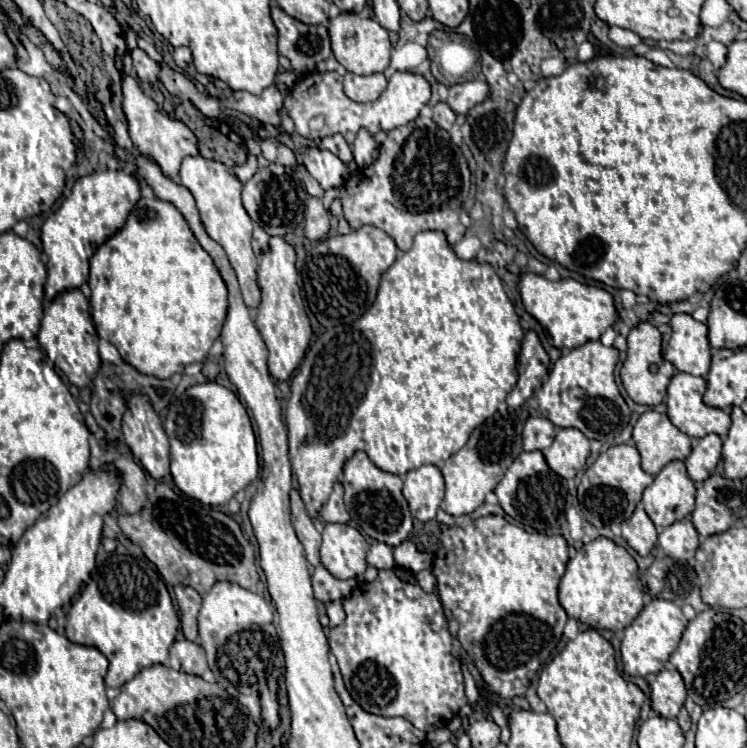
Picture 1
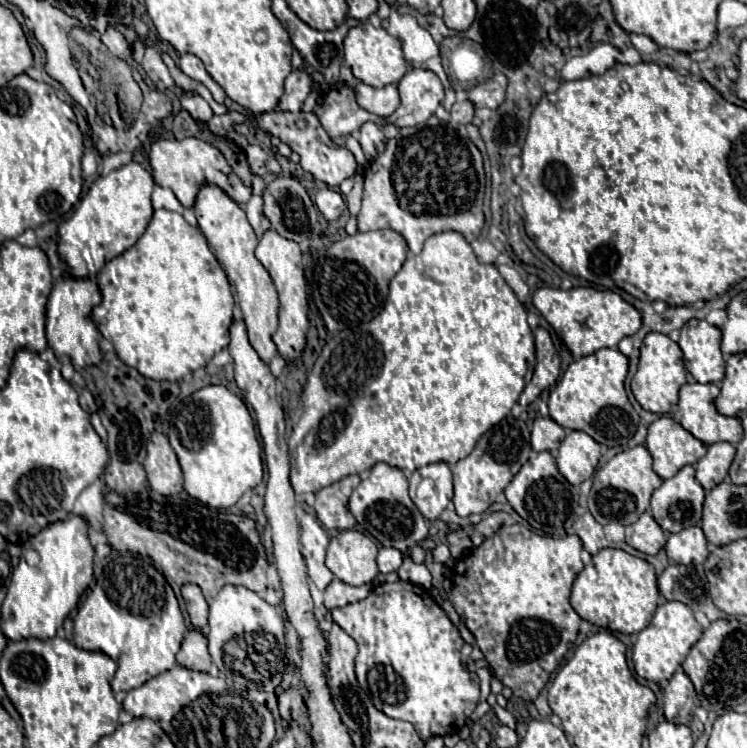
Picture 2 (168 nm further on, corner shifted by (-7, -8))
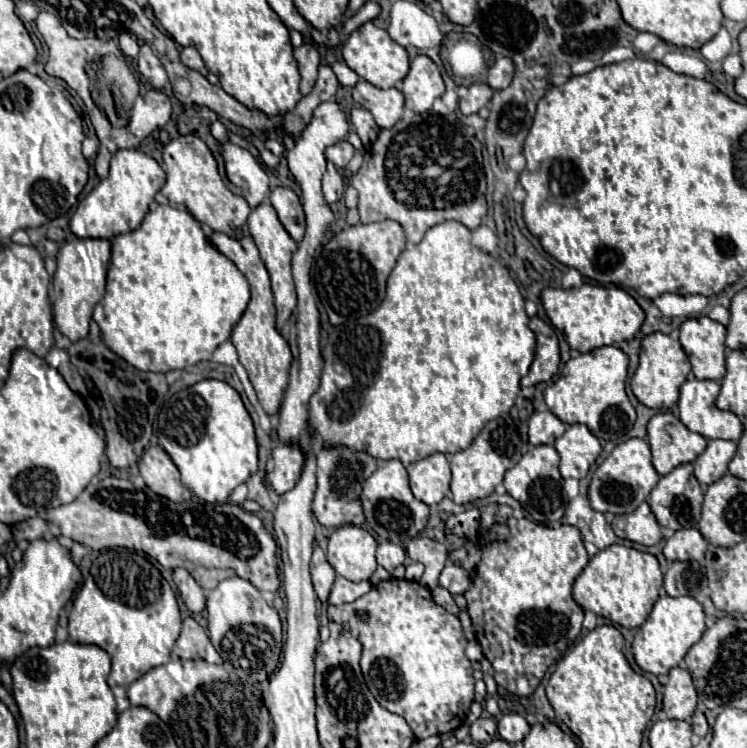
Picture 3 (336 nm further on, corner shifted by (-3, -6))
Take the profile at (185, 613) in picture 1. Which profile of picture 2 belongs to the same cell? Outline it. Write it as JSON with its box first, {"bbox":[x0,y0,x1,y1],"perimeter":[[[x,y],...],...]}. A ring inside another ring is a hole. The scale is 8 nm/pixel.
{"bbox":[181,584,209,630],"perimeter":[[[187,584],[181,588],[181,596],[185,600],[185,608],[189,612],[189,620],[193,624],[195,630],[205,630],[207,628],[207,614],[209,614],[209,606],[201,594],[199,586]]]}

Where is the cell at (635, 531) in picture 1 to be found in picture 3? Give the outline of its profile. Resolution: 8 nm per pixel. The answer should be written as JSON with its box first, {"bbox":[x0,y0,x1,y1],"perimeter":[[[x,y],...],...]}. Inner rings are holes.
{"bbox":[625,502,663,546],"perimeter":[[[643,502],[631,514],[627,514],[625,520],[627,520],[625,538],[631,540],[631,542],[643,544],[643,546],[653,546],[663,538],[661,526],[657,524],[657,520],[655,520],[647,502]]]}

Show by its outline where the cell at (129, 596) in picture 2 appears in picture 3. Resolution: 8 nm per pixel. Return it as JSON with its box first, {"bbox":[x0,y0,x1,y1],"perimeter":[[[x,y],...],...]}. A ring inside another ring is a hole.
{"bbox":[69,550,181,686],"perimeter":[[[103,550],[89,570],[69,612],[69,636],[79,644],[103,648],[113,662],[107,684],[129,686],[147,670],[167,664],[181,632],[181,616],[173,588],[139,552]]]}

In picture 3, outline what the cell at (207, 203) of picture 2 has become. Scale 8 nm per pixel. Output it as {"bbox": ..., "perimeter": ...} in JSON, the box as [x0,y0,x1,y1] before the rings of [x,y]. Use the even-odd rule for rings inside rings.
{"bbox":[211,232,293,414],"perimeter":[[[213,232],[211,242],[217,246],[217,250],[221,254],[225,254],[239,268],[239,272],[249,282],[251,302],[249,302],[245,314],[241,316],[239,324],[233,328],[231,340],[233,340],[233,344],[237,348],[239,362],[247,370],[249,382],[251,382],[251,386],[253,386],[253,390],[257,394],[257,400],[259,400],[261,408],[267,414],[275,414],[279,410],[279,406],[281,406],[283,392],[285,392],[287,382],[289,382],[289,368],[291,368],[291,362],[293,362],[293,354],[291,354],[289,344],[283,338],[283,334],[277,332],[277,328],[275,328],[275,306],[273,306],[273,294],[271,294],[267,268],[261,262],[257,246],[253,244],[253,240],[249,236],[229,238],[227,234]]]}

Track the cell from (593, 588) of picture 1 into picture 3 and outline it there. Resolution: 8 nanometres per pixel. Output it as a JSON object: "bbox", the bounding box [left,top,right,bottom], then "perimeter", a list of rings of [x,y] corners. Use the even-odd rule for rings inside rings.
{"bbox":[573,544,663,630],"perimeter":[[[611,544],[609,548],[597,552],[585,570],[577,576],[573,584],[573,598],[585,610],[591,610],[597,616],[611,620],[613,624],[633,630],[647,620],[655,600],[661,594],[661,588],[663,572],[653,554],[621,544]]]}

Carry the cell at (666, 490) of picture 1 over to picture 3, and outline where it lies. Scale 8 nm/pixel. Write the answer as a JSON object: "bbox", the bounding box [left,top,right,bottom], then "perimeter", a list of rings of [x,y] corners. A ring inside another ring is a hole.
{"bbox":[647,464,703,530],"perimeter":[[[681,464],[667,476],[661,476],[657,486],[651,490],[647,498],[657,522],[665,528],[671,530],[683,530],[683,528],[695,528],[699,518],[701,518],[701,502],[703,502],[703,492],[693,476],[693,466],[691,464]]]}

